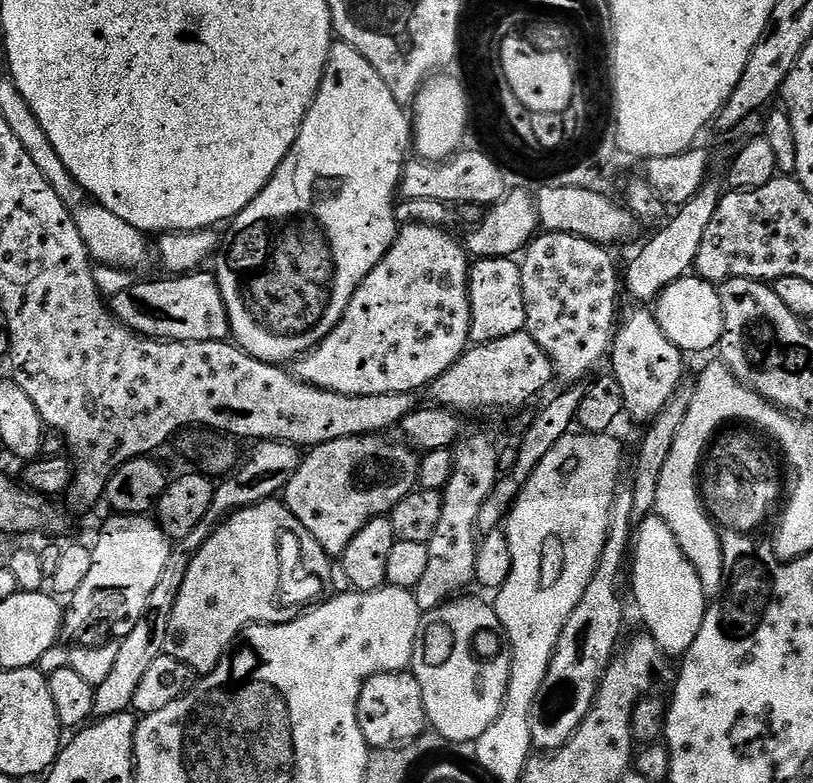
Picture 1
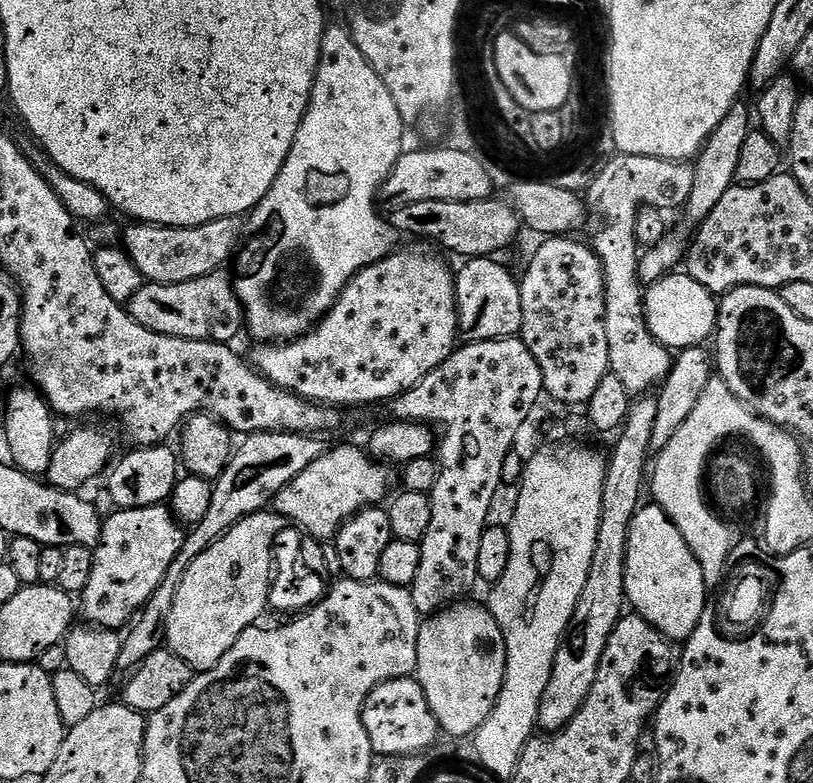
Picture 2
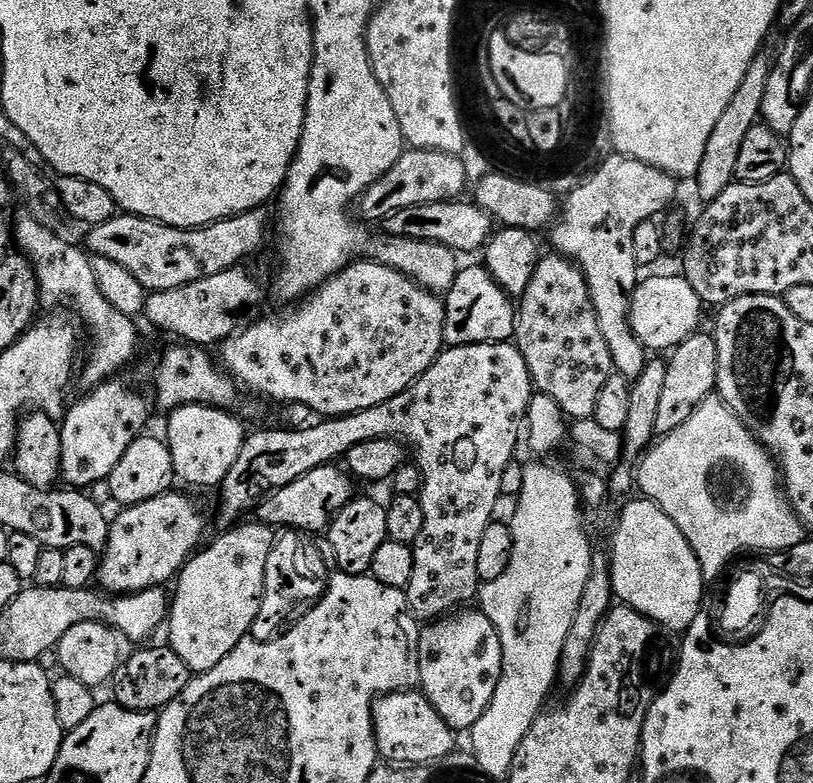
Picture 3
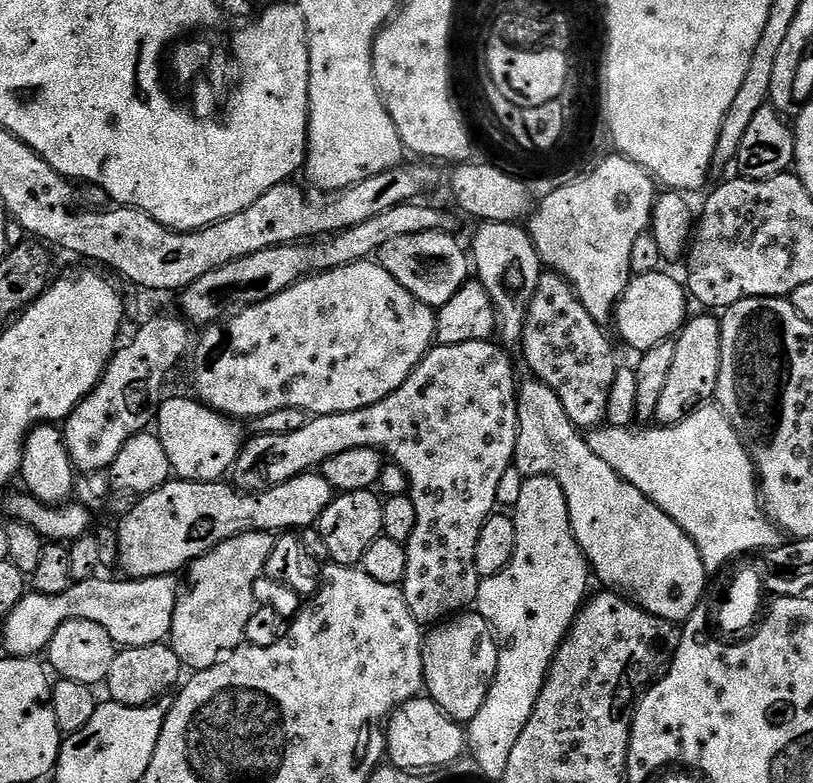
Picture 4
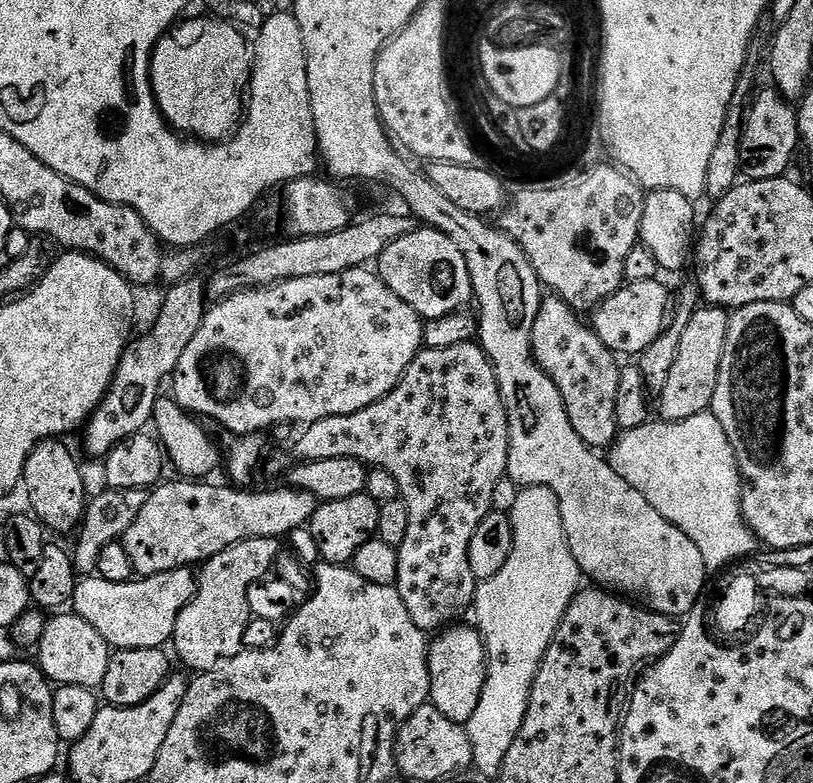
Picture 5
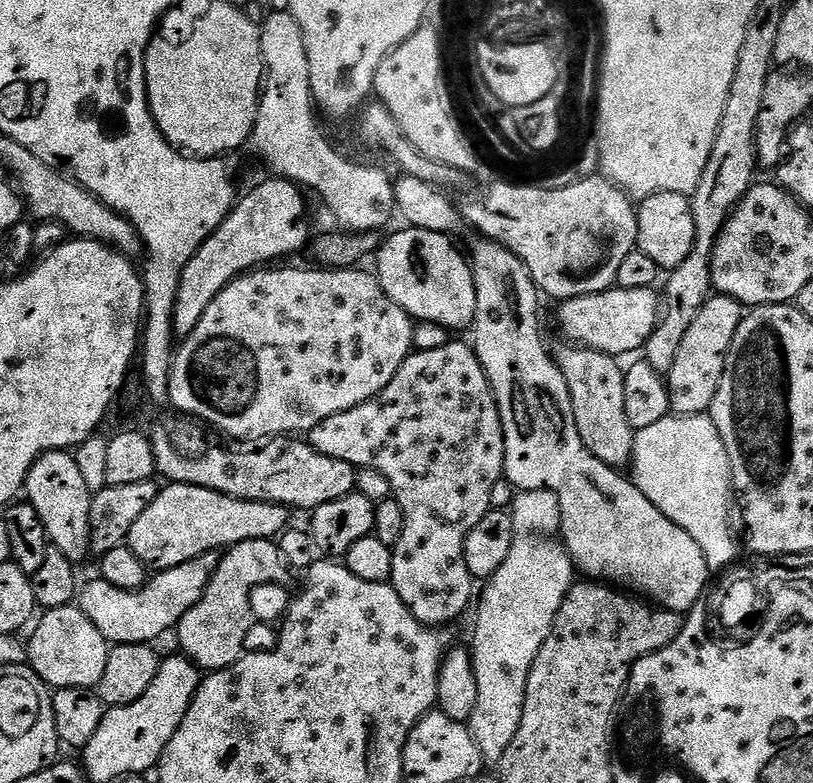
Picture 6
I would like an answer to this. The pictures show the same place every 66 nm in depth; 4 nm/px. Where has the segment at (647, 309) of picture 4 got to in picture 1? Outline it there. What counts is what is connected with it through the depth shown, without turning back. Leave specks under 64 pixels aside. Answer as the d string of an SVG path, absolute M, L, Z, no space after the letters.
M695 274L684 276L666 286L666 290L654 301L654 315L666 338L670 338L670 342L674 342L674 346L678 346L685 354L708 352L711 348L713 351L722 338L724 315L719 287Z

